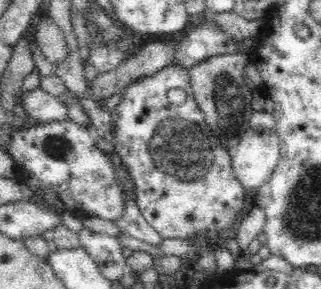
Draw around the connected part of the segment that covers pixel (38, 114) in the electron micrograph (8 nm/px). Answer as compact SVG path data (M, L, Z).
M30 85L20 95L27 115L39 121L68 120L68 109L60 99L41 87Z

